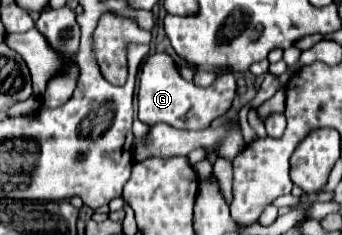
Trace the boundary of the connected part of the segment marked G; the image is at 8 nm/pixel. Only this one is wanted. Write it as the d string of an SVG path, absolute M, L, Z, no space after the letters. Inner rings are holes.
M166 53L150 55L140 69L138 85L138 119L144 125L166 123L176 129L206 129L214 119L230 111L236 97L236 81L232 75L222 75L212 87L196 87L180 77L176 63Z

